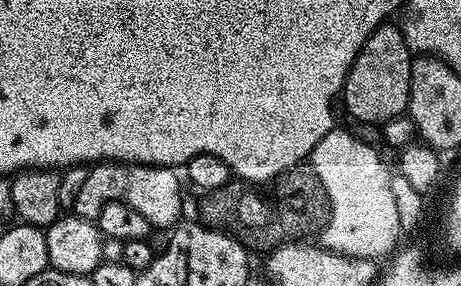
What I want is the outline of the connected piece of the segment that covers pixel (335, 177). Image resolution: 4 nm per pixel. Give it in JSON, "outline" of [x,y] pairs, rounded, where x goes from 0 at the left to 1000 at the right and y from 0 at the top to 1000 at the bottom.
{"outline":[[[725,448],[679,514],[679,542],[690,598],[714,647],[725,713],[718,776],[705,794],[705,808],[694,815],[694,850],[716,881],[733,881],[740,895],[777,895],[798,909],[818,909],[835,892],[842,899],[863,864],[861,839],[870,832],[872,804],[866,748],[861,748],[861,713],[857,713],[852,664],[848,664],[850,605],[839,594],[839,580],[822,552],[820,531],[761,465]]]}

